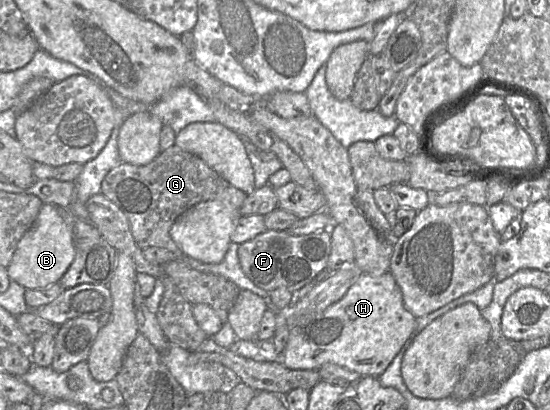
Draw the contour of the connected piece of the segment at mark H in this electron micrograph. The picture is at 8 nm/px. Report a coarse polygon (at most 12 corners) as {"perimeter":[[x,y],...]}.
{"perimeter":[[390,271],[290,315],[279,362],[379,377],[416,320]]}

